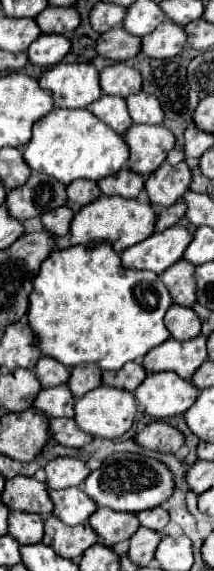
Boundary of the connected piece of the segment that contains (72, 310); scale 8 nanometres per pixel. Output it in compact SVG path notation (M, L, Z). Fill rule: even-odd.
M97 243L97 245L75 245L75 247L69 247L69 249L61 249L61 251L53 251L41 265L41 271L37 275L37 279L33 281L33 293L29 297L29 325L33 327L33 331L37 333L39 337L39 347L43 351L43 355L49 355L61 363L65 361L73 361L73 365L67 365L67 367L75 367L75 365L81 365L81 363L99 363L101 369L121 369L127 361L141 361L147 351L151 351L153 347L161 345L163 341L169 339L169 331L163 323L163 317L167 313L167 309L173 305L173 299L167 291L167 287L163 285L163 281L159 279L157 273L153 271L135 271L135 269L125 269L121 265L121 259L119 255L113 251L113 245L111 243Z

